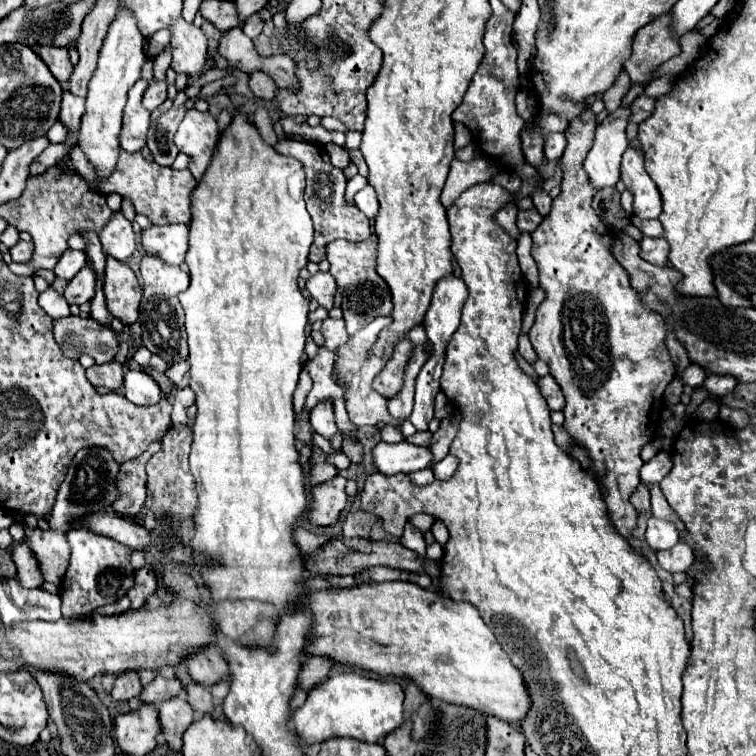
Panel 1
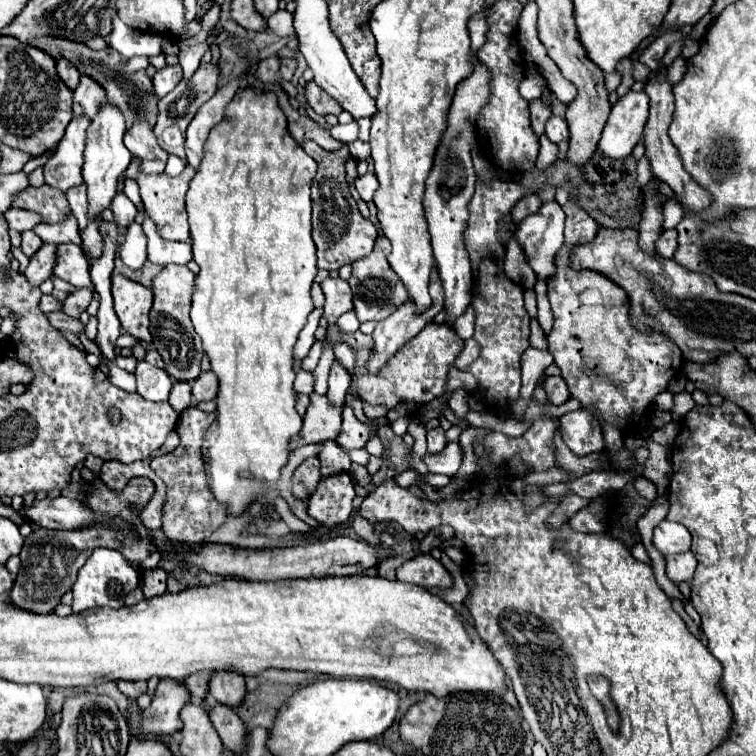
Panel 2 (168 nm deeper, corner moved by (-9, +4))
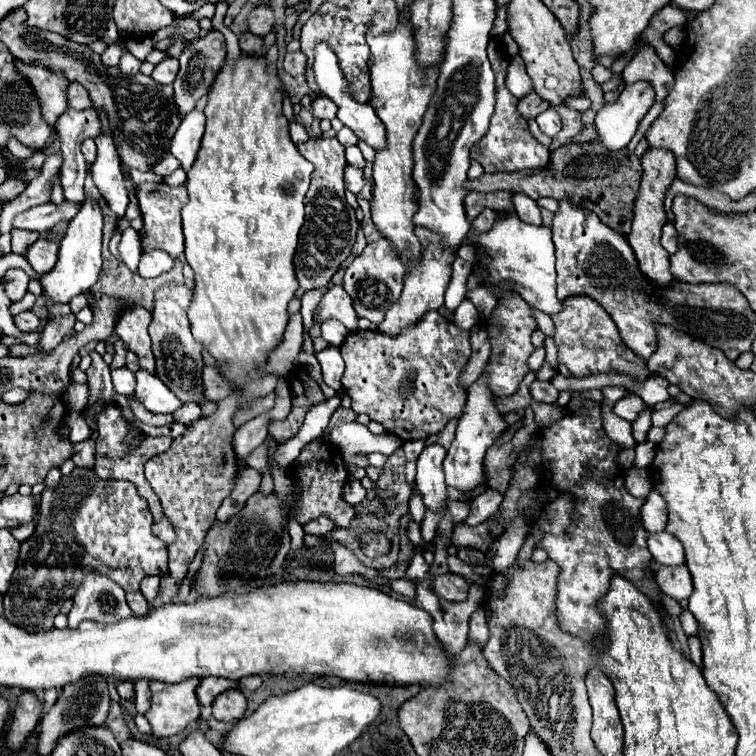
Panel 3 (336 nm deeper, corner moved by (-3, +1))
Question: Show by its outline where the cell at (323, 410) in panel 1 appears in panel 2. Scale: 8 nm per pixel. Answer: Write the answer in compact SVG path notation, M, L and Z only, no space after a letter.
M337 360L331 364L331 374L329 374L329 390L327 390L327 398L331 404L343 404L345 402L345 394L351 386L351 374L347 372L347 368L343 368Z

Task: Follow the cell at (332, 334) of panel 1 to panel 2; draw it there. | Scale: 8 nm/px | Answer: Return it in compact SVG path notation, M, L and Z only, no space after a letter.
M429 322L415 338L411 338L405 346L401 346L397 350L397 354L391 356L391 360L389 360L391 366L383 366L377 374L371 374L367 370L367 362L373 352L373 338L365 336L363 332L341 333L336 323L327 328L326 337L322 341L314 342L308 355L301 362L301 368L309 372L314 371L321 356L322 347L327 344L327 338L332 347L336 340L344 341L355 350L355 386L357 386L357 394L361 396L361 400L365 400L367 404L373 404L373 406L385 406L389 410L397 408L399 404L407 404L409 414L419 412L423 406L427 406L433 400L443 396L443 392L447 388L449 368L453 366L455 358L463 350L463 340L455 334L455 330L451 326Z

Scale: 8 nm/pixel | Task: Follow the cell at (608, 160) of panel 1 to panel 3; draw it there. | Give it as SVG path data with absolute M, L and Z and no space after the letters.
M649 83L625 85L615 103L607 103L597 111L595 127L601 145L609 151L625 149L653 103L653 87Z

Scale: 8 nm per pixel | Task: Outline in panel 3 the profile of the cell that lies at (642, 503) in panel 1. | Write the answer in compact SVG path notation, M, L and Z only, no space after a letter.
M631 467L631 469L625 473L625 487L627 487L627 491L629 491L633 497L645 499L645 497L649 495L651 487L653 487L649 469Z

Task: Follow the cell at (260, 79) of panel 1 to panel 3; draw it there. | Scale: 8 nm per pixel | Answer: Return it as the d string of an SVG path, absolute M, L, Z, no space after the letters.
M301 51L287 53L285 59L283 59L283 69L289 75L303 75L305 73L305 67L307 67L307 57Z

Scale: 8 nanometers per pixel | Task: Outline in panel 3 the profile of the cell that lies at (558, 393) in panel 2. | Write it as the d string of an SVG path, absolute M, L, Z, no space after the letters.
M533 381L533 385L531 385L531 397L535 401L541 401L541 403L555 403L557 397L559 397L559 391L551 383Z

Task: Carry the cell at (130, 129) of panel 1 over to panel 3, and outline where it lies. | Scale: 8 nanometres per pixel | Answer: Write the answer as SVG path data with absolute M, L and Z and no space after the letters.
M167 151L167 153L163 155L163 159L159 159L159 161L153 165L153 169L151 169L151 171L153 171L155 175L167 177L169 173L173 173L173 171L175 171L175 169L179 169L179 167L181 167L181 165L179 165L179 161L177 161L177 159Z

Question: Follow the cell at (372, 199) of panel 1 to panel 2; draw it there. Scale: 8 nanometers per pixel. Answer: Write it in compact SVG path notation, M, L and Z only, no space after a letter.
M367 172L365 176L357 176L357 180L355 180L355 188L357 188L359 196L361 196L365 202L373 200L373 194L375 194L377 186L379 186L379 184L377 184L377 178L375 178L375 174L371 174L371 172Z

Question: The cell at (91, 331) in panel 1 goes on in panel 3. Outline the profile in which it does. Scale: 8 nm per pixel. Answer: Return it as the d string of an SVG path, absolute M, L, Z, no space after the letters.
M23 311L23 313L15 315L13 321L21 331L37 331L41 325L41 319L33 311Z

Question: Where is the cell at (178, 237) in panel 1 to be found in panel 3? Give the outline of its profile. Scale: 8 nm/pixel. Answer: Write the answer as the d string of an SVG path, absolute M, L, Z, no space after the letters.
M161 249L145 251L141 255L141 261L139 261L139 275L157 277L157 275L169 271L173 265L175 265L175 259L169 257L169 253L165 253Z

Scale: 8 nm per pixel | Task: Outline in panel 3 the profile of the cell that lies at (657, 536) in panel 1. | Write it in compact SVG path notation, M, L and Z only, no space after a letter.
M667 531L661 533L649 533L647 539L649 551L653 555L653 559L661 565L683 565L685 563L685 553L683 553L683 545L677 537L669 535Z

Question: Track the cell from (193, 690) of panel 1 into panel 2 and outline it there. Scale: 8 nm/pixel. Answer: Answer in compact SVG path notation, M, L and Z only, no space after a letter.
M217 704L217 708L213 708L209 712L209 718L211 718L217 734L221 736L223 746L229 752L241 752L245 748L247 730L245 730L243 722L239 720L239 716L231 708Z

